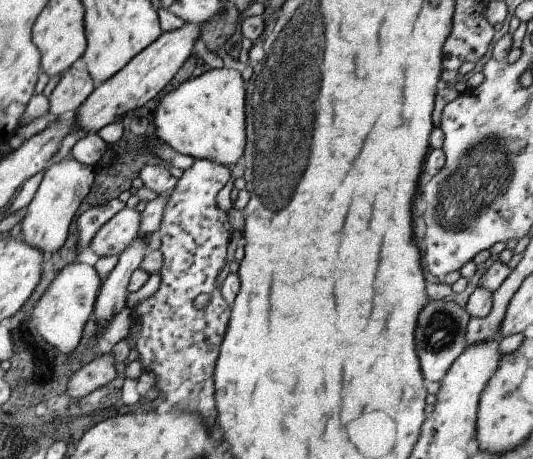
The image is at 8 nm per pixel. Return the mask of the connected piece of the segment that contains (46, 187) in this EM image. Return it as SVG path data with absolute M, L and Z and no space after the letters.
M69 156L51 166L46 166L43 178L33 198L25 207L25 214L20 220L20 239L27 246L37 249L46 257L56 253L65 242L67 226L77 212L77 206L81 204L81 200L89 192L93 177L91 165L78 163Z

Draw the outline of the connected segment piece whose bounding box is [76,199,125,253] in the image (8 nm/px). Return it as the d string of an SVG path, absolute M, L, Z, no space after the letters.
M111 199L102 205L97 205L85 210L77 217L78 241L76 249L78 253L89 246L93 234L99 230L112 216L115 216L123 207L125 202L119 199Z

